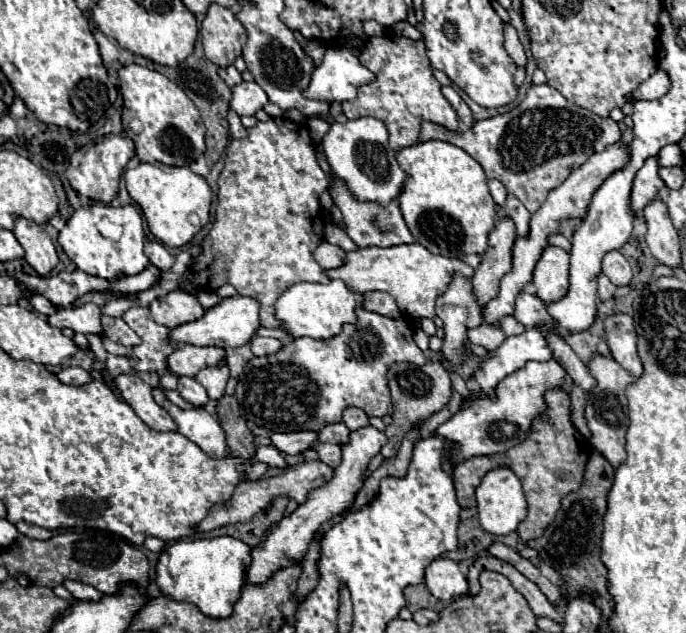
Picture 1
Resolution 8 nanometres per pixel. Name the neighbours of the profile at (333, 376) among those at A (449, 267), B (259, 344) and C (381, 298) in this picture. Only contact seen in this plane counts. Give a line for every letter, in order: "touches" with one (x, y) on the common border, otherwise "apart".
A: touches (408, 315)
B: touches (269, 354)
C: touches (379, 313)

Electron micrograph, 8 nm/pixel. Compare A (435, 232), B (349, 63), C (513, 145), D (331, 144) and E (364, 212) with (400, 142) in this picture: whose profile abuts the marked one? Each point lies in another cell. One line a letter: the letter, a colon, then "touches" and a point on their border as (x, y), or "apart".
A: touches (407, 145)
B: touches (362, 84)
C: touches (434, 123)
D: touches (384, 125)
E: apart

